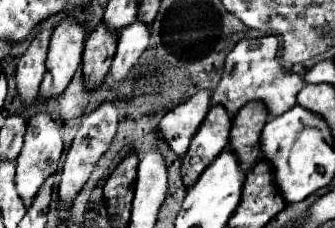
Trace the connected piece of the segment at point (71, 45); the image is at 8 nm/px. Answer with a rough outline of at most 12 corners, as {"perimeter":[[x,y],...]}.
{"perimeter":[[62,20],[52,32],[40,98],[70,84],[84,52],[84,28]]}

